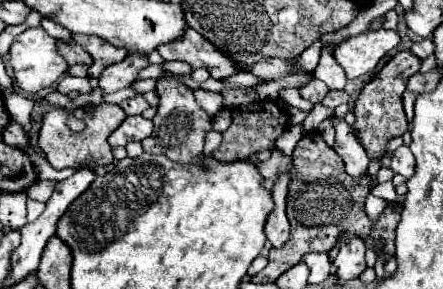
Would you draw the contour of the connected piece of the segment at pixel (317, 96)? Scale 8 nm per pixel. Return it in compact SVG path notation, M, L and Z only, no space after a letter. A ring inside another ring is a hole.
M312 80L308 86L302 86L302 88L300 88L300 96L306 98L306 100L310 100L312 104L322 102L322 98L324 98L328 92L330 92L330 90L328 90L328 86L326 86L322 80Z

